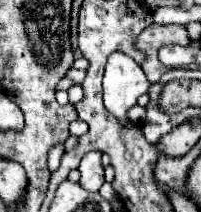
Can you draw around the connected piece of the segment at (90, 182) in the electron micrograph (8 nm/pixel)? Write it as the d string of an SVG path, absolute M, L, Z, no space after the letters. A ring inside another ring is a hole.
M91 151L81 159L79 165L81 171L81 185L87 191L99 191L99 187L105 182L104 167L101 162L101 153L99 151Z

